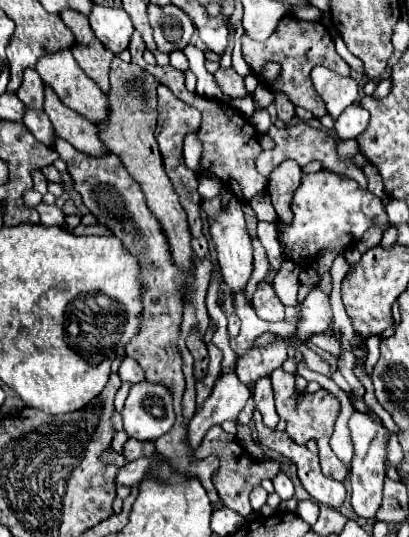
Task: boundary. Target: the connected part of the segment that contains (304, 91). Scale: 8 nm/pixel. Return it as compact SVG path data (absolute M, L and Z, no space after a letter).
M282 17L280 23L278 23L278 27L276 27L276 31L272 33L272 37L268 37L264 43L258 43L258 41L252 41L248 37L242 37L242 55L244 55L246 63L254 71L258 71L260 67L264 67L266 61L278 61L282 65L282 75L280 75L280 79L270 89L284 91L296 107L304 107L316 119L322 119L326 115L326 107L324 107L324 101L320 99L320 95L316 93L316 89L312 85L310 71L316 65L322 65L322 67L332 69L334 73L350 75L350 67L336 53L334 41L332 41L328 29L322 23L302 21L302 19L296 19L296 17Z

